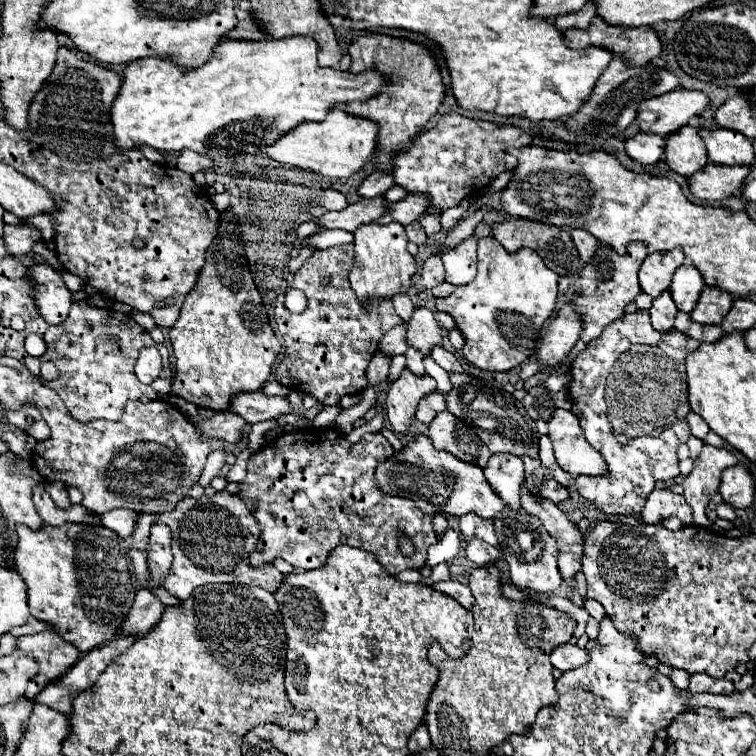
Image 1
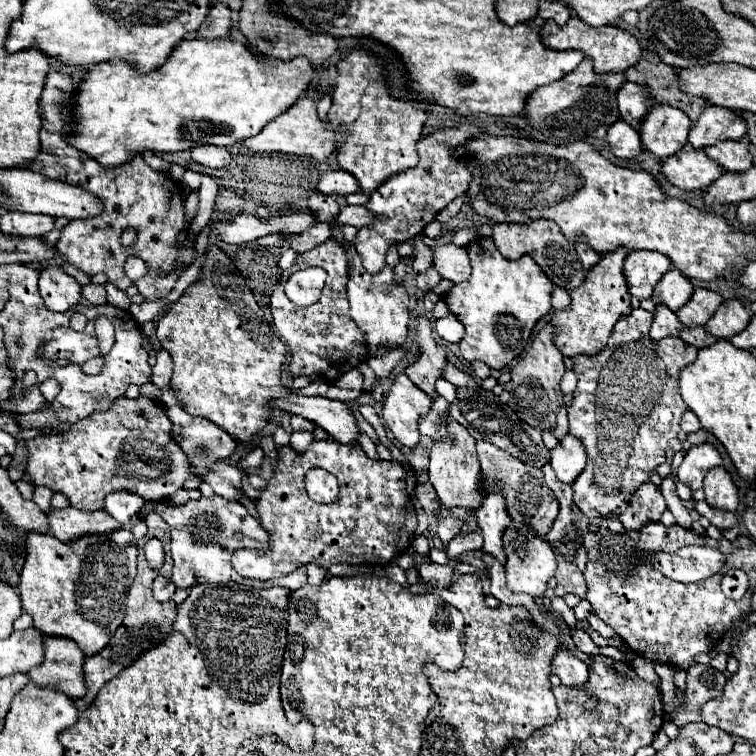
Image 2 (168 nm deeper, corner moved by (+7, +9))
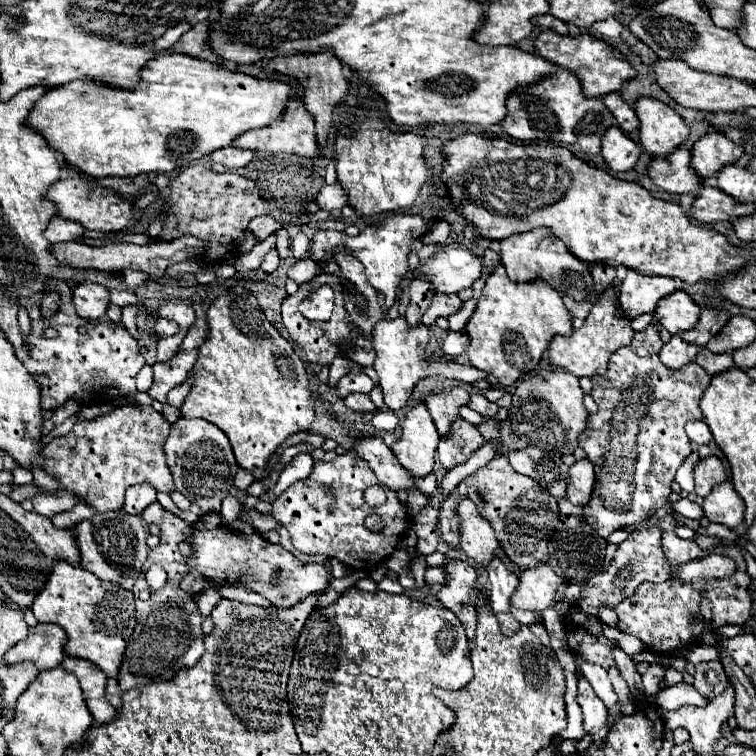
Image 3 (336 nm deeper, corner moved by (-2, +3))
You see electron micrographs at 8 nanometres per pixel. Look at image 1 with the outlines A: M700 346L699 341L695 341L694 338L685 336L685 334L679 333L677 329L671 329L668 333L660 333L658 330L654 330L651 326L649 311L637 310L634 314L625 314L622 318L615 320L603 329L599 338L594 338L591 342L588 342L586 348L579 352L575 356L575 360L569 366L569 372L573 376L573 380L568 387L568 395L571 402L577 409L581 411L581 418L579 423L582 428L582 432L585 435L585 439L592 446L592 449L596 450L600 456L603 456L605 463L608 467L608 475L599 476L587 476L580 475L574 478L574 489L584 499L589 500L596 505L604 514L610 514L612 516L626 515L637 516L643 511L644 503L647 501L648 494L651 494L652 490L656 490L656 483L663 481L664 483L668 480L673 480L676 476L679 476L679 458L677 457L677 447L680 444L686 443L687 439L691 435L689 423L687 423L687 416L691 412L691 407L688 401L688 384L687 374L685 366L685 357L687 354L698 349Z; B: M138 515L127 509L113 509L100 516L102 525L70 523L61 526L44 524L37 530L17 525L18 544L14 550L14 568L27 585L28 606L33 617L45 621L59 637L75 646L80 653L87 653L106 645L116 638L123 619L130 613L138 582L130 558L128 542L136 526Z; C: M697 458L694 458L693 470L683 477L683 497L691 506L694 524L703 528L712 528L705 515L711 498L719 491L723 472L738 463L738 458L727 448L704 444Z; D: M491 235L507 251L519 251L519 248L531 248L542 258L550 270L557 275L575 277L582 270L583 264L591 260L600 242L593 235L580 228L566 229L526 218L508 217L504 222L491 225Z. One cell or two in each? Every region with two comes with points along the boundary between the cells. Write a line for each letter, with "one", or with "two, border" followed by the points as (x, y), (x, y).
A: one
B: two, border (101, 525), (114, 532), (127, 540)
C: one
D: two, border (569, 230), (568, 234), (583, 263)

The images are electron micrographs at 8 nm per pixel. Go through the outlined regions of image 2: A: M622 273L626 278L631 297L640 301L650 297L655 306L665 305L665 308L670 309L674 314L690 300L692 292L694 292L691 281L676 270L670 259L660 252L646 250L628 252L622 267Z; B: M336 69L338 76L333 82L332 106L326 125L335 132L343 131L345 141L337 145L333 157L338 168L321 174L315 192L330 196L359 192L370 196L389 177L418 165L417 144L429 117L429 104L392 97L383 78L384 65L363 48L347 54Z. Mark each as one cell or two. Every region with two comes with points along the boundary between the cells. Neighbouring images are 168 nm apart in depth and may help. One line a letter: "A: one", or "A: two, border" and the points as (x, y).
A: two, border (672, 265), (653, 287), (652, 297)
B: two, border (338, 168), (342, 168), (354, 177), (359, 191)

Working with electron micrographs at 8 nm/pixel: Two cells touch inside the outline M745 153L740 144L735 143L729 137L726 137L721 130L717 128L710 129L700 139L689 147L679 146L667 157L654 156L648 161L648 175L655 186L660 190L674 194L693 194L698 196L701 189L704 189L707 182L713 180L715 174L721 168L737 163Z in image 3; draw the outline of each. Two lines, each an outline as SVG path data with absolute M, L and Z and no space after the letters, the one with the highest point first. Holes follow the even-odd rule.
M717 128L710 129L690 148L692 153L692 167L702 179L709 182L721 168L737 163L744 148L726 137Z
M679 146L667 157L654 156L648 161L648 175L660 190L698 196L707 181L693 170L689 147Z

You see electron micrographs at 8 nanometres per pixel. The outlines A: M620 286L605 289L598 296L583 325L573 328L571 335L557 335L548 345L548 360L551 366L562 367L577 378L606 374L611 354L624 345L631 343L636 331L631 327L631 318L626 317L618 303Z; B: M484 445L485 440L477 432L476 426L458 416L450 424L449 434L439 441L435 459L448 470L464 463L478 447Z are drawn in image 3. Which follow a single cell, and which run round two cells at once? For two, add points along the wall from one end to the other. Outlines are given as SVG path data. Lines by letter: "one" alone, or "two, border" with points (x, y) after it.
A: one
B: one

